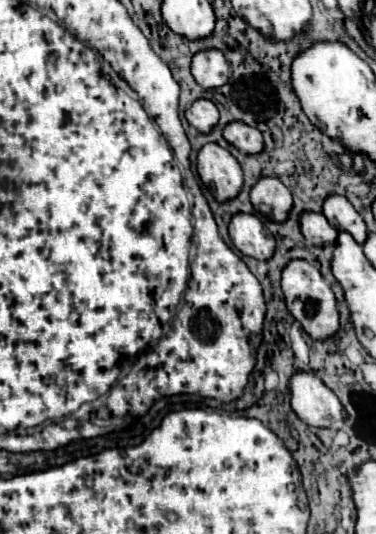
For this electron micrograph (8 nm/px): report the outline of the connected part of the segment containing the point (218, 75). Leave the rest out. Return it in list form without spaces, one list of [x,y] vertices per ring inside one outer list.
[[[204,50],[192,58],[192,76],[202,88],[220,88],[228,82],[230,66],[220,50]]]

